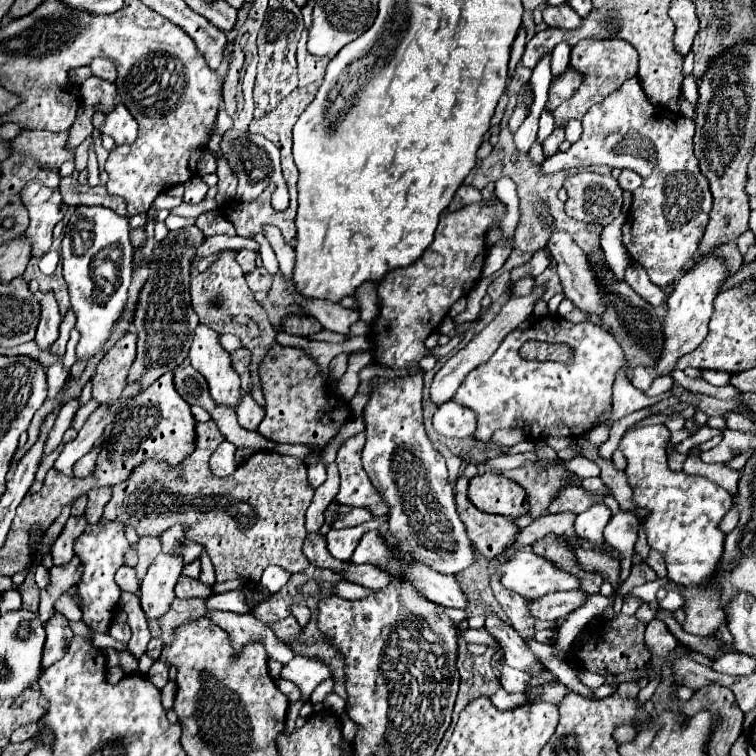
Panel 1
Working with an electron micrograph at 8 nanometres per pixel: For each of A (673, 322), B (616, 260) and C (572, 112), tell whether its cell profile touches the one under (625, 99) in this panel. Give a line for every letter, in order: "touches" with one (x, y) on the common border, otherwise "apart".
A: touches (677, 280)
B: touches (622, 238)
C: touches (607, 96)

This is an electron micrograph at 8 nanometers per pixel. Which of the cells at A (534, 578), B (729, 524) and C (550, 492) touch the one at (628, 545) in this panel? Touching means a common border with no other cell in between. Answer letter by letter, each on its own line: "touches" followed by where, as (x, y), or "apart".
A: apart
B: apart
C: apart

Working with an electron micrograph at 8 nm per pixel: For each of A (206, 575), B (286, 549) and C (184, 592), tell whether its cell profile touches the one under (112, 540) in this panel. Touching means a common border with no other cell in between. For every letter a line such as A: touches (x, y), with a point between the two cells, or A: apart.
A: apart
B: touches (112, 521)
C: apart

